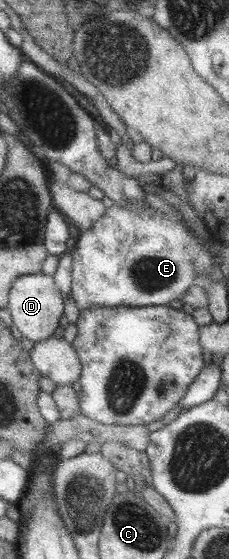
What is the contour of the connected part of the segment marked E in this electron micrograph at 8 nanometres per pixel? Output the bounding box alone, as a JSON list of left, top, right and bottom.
[69,203,213,312]

